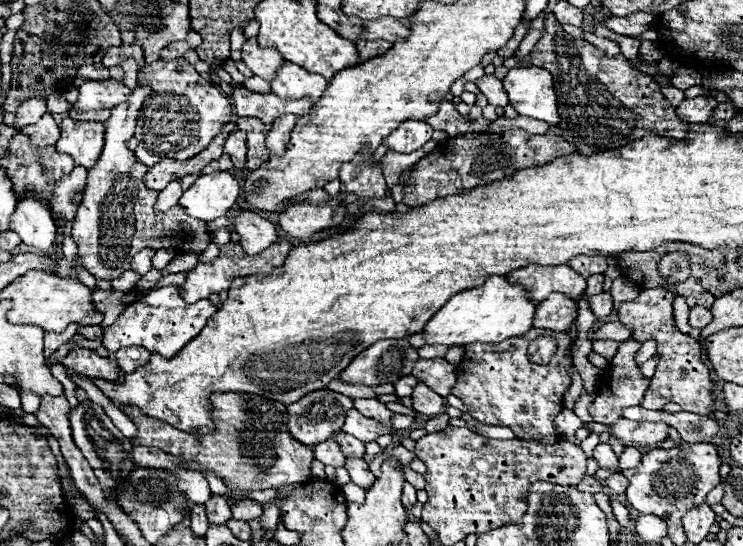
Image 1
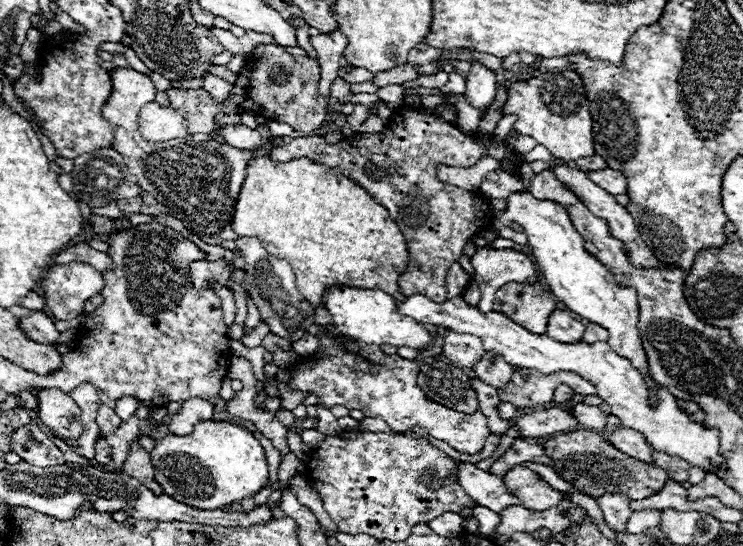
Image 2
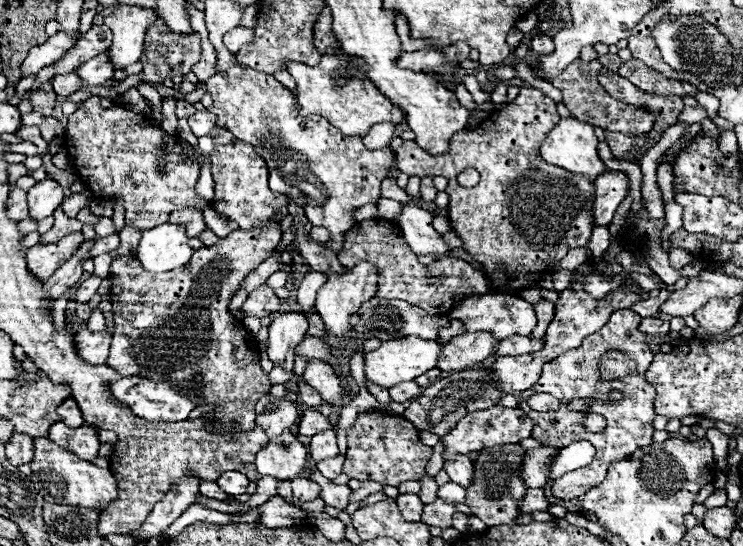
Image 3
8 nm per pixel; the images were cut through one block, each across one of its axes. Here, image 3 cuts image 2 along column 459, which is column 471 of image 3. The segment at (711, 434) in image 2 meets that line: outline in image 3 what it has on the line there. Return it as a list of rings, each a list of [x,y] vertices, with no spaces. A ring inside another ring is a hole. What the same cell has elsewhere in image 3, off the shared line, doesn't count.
[[[484,294],[484,296],[470,296],[462,300],[458,306],[454,306],[448,314],[448,318],[462,320],[468,332],[492,332],[496,338],[508,338],[514,334],[520,336],[530,336],[532,330],[536,328],[536,312],[534,306],[518,296],[508,296],[508,294]]]

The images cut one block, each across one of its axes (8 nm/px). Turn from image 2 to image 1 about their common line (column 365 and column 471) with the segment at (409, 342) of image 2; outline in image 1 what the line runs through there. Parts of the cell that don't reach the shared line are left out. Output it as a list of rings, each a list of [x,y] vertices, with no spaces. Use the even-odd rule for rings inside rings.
[[[490,276],[482,286],[458,292],[452,296],[432,320],[422,330],[426,336],[426,344],[458,344],[466,346],[470,342],[492,342],[498,344],[506,338],[526,334],[534,324],[536,302],[528,296],[526,288],[520,284],[512,284],[506,276]]]

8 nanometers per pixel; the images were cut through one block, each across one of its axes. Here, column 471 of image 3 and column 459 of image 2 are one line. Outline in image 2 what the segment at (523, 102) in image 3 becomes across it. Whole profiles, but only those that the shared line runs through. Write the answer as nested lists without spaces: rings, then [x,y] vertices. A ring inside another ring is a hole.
[[[406,104],[396,110],[392,124],[380,134],[354,134],[338,144],[328,144],[322,136],[294,138],[290,144],[274,148],[268,156],[276,162],[310,158],[330,168],[338,168],[344,176],[364,186],[378,204],[388,208],[392,220],[406,238],[410,264],[400,276],[402,294],[412,296],[420,292],[436,302],[446,300],[446,272],[450,264],[458,260],[470,236],[492,226],[494,218],[492,206],[480,190],[462,190],[440,182],[436,178],[436,164],[442,162],[456,168],[470,168],[482,156],[492,156],[500,162],[502,170],[520,176],[514,150],[506,142],[496,140],[492,134],[464,134],[454,124]]]

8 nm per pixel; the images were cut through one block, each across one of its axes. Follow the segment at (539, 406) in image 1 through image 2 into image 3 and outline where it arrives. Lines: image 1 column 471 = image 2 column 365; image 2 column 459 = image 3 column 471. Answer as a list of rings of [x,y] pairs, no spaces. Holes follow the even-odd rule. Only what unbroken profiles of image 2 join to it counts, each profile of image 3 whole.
[[[492,406],[492,408],[486,408],[486,410],[468,412],[456,424],[456,428],[442,438],[444,444],[446,444],[444,456],[450,458],[452,454],[468,454],[468,452],[476,452],[476,450],[482,450],[482,448],[488,448],[488,446],[496,446],[496,444],[518,444],[520,440],[530,436],[532,426],[534,426],[532,420],[520,408]]]

